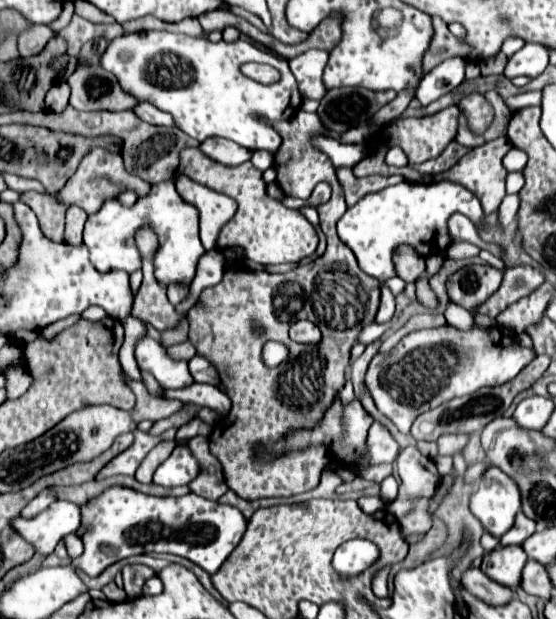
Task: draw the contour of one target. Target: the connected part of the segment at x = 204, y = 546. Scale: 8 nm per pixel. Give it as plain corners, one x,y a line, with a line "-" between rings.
116,485
116,489
108,487
104,493
90,499
86,505
80,505
82,527
86,527
86,533
82,535
84,553
76,557
74,563
90,577
100,575
108,565
120,559
140,553
180,555
212,575
240,543
248,525
244,515
236,507
220,503
194,503
194,493
176,499
178,509
184,511
182,515
148,515
122,519
122,503
124,487

